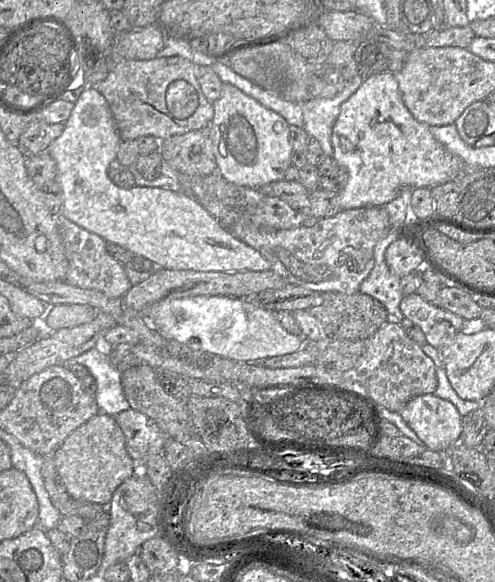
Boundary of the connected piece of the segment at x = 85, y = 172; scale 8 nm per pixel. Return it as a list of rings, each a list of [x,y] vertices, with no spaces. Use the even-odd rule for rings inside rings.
[[[94,87],[84,90],[62,134],[48,147],[56,161],[56,180],[63,193],[61,214],[78,226],[115,243],[134,255],[144,257],[169,270],[193,270],[199,272],[239,272],[271,270],[270,263],[254,248],[234,237],[196,200],[181,191],[162,188],[140,187],[120,188],[108,177],[110,163],[116,159],[121,141],[118,129],[105,97]]]

